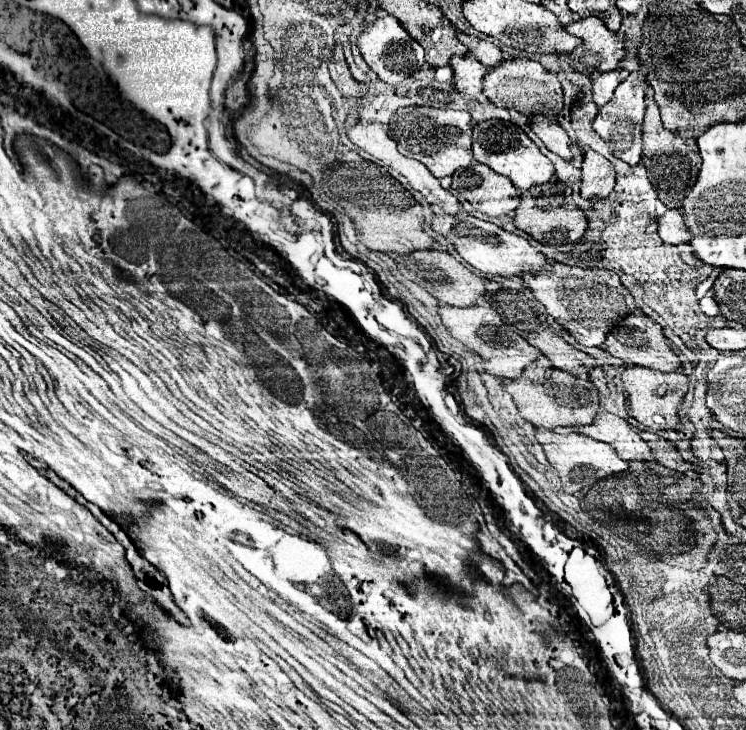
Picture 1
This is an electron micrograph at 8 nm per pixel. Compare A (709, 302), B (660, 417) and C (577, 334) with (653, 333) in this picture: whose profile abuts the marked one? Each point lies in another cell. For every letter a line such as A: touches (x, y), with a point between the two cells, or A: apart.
A: apart
B: touches (654, 368)
C: touches (616, 323)

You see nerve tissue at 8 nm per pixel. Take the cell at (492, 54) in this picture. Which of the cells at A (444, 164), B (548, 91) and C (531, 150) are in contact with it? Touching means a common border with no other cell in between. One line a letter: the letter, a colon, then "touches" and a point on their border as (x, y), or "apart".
A: apart
B: touches (499, 64)
C: apart

